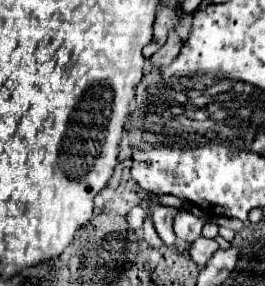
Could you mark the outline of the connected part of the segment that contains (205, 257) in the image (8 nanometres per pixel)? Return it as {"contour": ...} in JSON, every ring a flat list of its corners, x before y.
{"contour":[[198,238,196,242,192,242,190,246,190,256,198,266,206,266,208,260,214,256,214,252,218,250,216,240,208,240,208,238]]}

